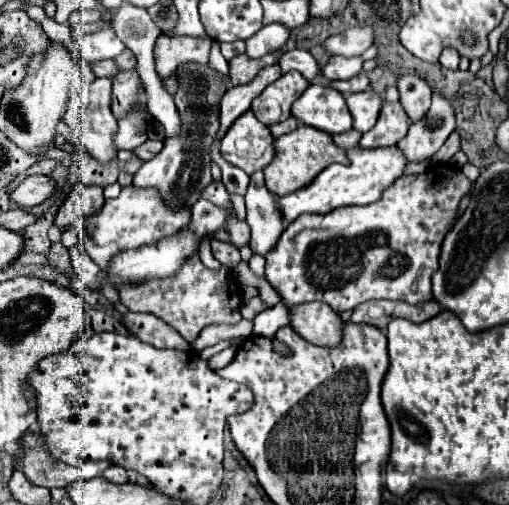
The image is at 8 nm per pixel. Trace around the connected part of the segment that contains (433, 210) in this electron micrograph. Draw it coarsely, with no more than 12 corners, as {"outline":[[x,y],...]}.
{"outline":[[402,176],[266,256],[288,308],[428,302],[472,182]]}

